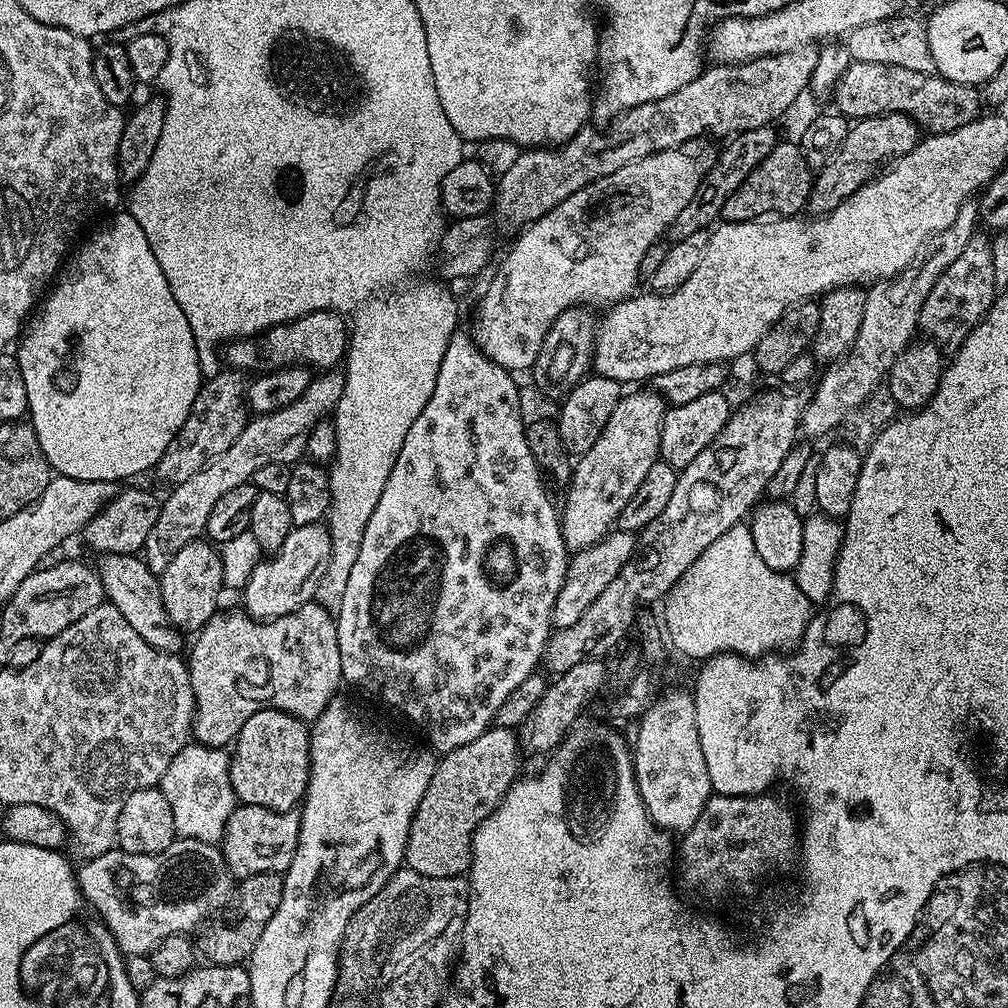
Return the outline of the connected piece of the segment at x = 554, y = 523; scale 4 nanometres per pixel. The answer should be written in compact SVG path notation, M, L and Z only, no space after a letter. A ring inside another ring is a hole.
M457 330L452 335L446 346L446 354L442 354L442 366L438 366L438 382L434 382L434 394L430 398L430 402L426 402L422 414L418 414L418 418L414 418L414 426L410 426L410 434L406 434L406 442L402 442L402 450L398 450L394 470L390 470L390 478L386 478L386 490L382 490L382 498L378 498L378 506L374 506L374 514L370 514L370 522L366 522L366 534L362 534L362 547L358 550L358 562L354 562L354 567L350 570L350 579L346 581L346 594L342 597L342 610L335 617L338 650L342 658L341 677L347 683L349 680L350 683L357 684L358 687L365 688L368 692L373 692L382 703L397 708L414 727L424 731L425 738L429 740L427 743L440 754L458 750L458 746L466 746L466 742L474 742L474 738L478 738L487 728L493 727L493 720L498 714L498 710L501 710L502 702L505 702L506 698L509 698L518 686L522 686L522 682L526 682L526 678L530 678L541 667L544 648L548 645L548 637L554 631L552 623L554 602L558 598L558 590L562 590L562 582L566 578L566 570L568 569L570 549L564 544L562 538L557 505L556 508L552 505L552 500L548 497L543 482L540 481L542 469L537 464L534 454L527 448L526 420L520 417L520 392L516 389L516 380L517 377L513 373L506 371L502 366L498 366L489 356L481 352L480 347L477 346L467 331Z

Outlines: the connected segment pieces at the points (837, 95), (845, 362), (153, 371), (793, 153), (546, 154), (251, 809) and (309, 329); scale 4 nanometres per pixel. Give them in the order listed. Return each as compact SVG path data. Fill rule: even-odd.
M853 61L833 88L832 98L841 115L857 120L886 113L905 113L921 129L936 135L953 132L979 117L982 99L977 87L950 82L939 74L890 66L888 63Z
M932 256L917 272L905 270L898 276L893 276L890 280L877 280L875 284L867 289L864 297L864 309L862 310L862 326L858 326L858 336L854 338L854 344L850 346L844 359L835 366L828 366L824 372L824 377L820 380L820 385L804 406L804 417L800 419L800 432L808 436L820 436L823 432L828 432L831 428L836 428L845 423L846 417L856 405L868 397L875 388L881 387L885 383L886 377L891 373L892 363L896 361L896 356L904 352L905 348L913 341L915 332L918 332L920 323L920 311L926 302L926 294L934 286L936 277L944 271L945 261Z
M120 211L112 214L117 216L110 217L80 249L77 247L67 257L58 279L51 285L50 291L43 297L39 307L31 313L14 352L18 366L22 370L22 382L26 382L27 415L30 417L32 428L38 434L42 454L46 454L48 463L59 475L79 480L121 482L120 480L126 479L127 476L136 476L147 468L148 471L155 469L166 446L170 446L182 422L186 422L186 414L190 414L190 406L194 406L194 398L202 383L202 375L200 376L202 361L198 358L196 339L190 330L190 322L186 322L182 306L178 306L178 301L174 299L174 293L170 291L170 286L166 282L166 274L162 274L162 266L158 266L158 258L154 258L154 250L150 250L150 242L146 242L146 233L142 231L142 226L138 226L131 212Z
M778 142L742 184L730 194L730 198L726 198L726 206L722 206L720 211L721 217L730 224L759 220L773 214L795 217L803 213L800 211L803 210L804 204L806 208L809 203L813 183L813 169L809 168L799 143Z
M811 47L795 48L792 52L783 52L773 56L765 56L759 60L750 60L742 64L731 66L715 66L701 71L686 86L682 86L674 94L649 104L632 108L628 112L621 112L607 126L585 126L559 146L532 146L521 151L520 157L514 161L510 170L499 173L496 184L496 199L494 212L504 219L508 228L523 229L542 218L551 208L558 206L570 194L582 190L590 182L628 166L630 162L638 162L655 152L667 148L678 148L687 145L687 140L695 138L699 132L709 128L716 136L731 137L750 130L771 125L800 95L803 94L812 82L812 71L816 65L816 52Z
M240 804L224 827L222 851L233 877L243 878L267 872L285 873L296 853L300 833L300 813L275 812L262 806Z
M329 310L311 312L286 324L276 324L259 336L231 341L223 352L225 351L224 356L228 359L229 369L243 370L248 374L271 372L287 364L305 364L317 369L320 367L320 370L332 370L339 365L336 364L339 360L341 363L345 359L349 343L350 328L345 317L341 313Z

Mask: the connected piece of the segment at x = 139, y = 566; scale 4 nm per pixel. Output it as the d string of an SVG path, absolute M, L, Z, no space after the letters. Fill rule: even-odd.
M105 552L98 560L100 561L95 561L94 567L102 578L107 603L113 604L118 614L122 614L122 618L126 618L126 622L130 622L132 629L142 638L146 638L150 646L154 646L159 652L179 653L185 637L179 628L168 621L157 573L151 572L147 562L136 554L127 556Z

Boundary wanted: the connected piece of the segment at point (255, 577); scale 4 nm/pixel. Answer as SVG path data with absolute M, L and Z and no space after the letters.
M327 523L307 524L301 528L293 527L291 534L282 542L278 551L261 559L254 566L253 573L242 589L244 595L243 611L253 620L277 620L304 604L313 603L318 582L322 582L322 574L326 574L326 566L330 562L332 539L328 533Z

